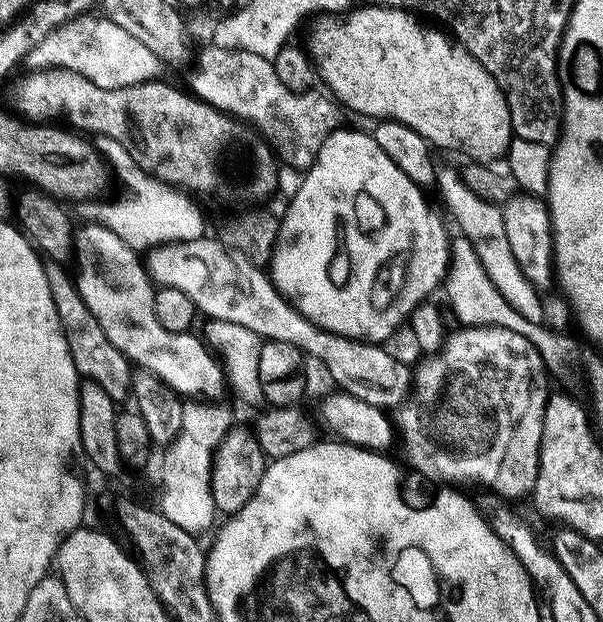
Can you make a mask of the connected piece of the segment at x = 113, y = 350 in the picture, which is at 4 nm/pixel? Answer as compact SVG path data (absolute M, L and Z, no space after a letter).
M60 263L49 264L47 266L48 282L54 299L54 307L58 311L60 326L66 335L70 355L74 359L74 367L81 378L102 387L102 391L106 391L106 395L110 395L112 401L123 403L125 400L127 402L132 396L133 366L124 353L118 351L118 347L114 347L110 339L106 339L106 331L102 331L94 315L90 315L89 308L86 307L82 295L76 289L75 280L70 276L69 270L67 273L63 269L64 267Z

